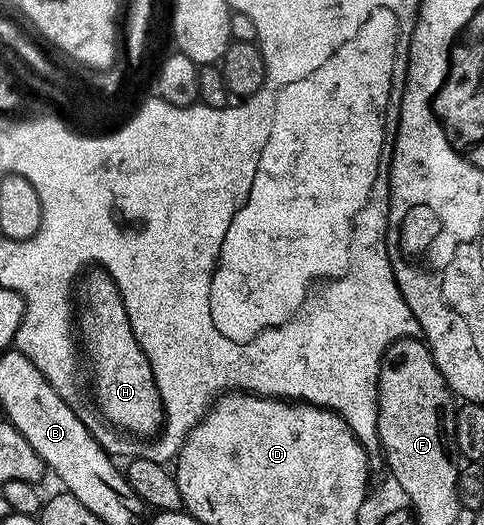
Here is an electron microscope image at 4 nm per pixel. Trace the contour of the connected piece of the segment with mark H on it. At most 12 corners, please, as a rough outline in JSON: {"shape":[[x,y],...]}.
{"shape":[[108,272],[77,292],[98,415],[151,438],[163,399]]}

